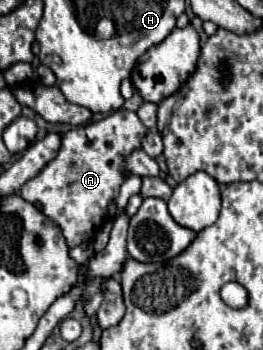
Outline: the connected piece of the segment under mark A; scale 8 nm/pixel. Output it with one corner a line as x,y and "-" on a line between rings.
123,107
101,121
75,127
63,135
57,157
35,179
21,187
21,197
35,203
49,221
59,225
69,247
93,241
103,219
109,215
107,207
117,199
119,187
127,177
125,157
141,147
145,135
147,127
139,121
137,113

